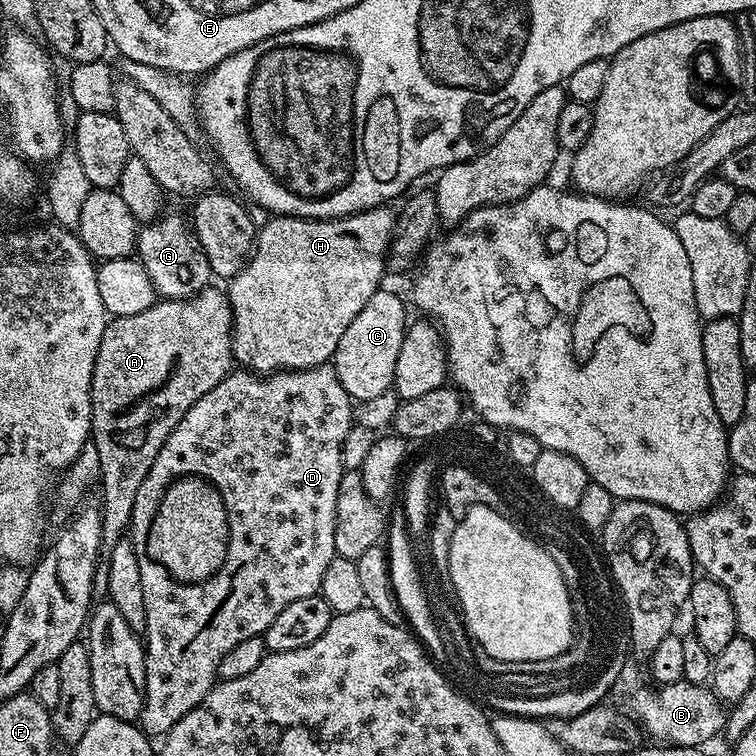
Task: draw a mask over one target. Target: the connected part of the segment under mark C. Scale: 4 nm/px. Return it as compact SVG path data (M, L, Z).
M381 290L362 306L354 322L346 326L346 334L338 341L338 350L331 358L330 367L338 374L342 390L354 402L378 398L378 394L392 388L394 366L398 366L398 350L402 350L404 329L410 323L410 315L404 304L392 292Z

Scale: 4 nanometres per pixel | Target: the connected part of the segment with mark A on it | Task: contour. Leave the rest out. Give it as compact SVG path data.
M215 286L204 288L195 296L190 296L186 300L170 300L167 298L157 299L142 314L130 314L129 316L118 316L109 319L106 330L102 334L102 346L98 346L98 358L94 362L94 378L92 379L92 435L90 437L91 447L98 450L98 462L100 463L100 474L98 477L98 489L100 496L104 501L99 501L98 507L102 513L102 542L100 543L100 559L96 561L94 578L92 579L92 590L97 597L104 598L108 595L110 586L110 574L112 573L112 564L109 562L110 554L120 545L120 541L125 539L126 533L132 526L132 511L134 510L134 498L138 498L138 489L142 487L142 482L146 482L146 474L150 474L150 466L154 466L154 458L158 458L158 450L166 446L166 438L182 422L186 410L202 398L202 394L210 394L222 378L226 378L229 372L233 371L234 357L232 355L232 307L228 301L227 291L220 292Z

